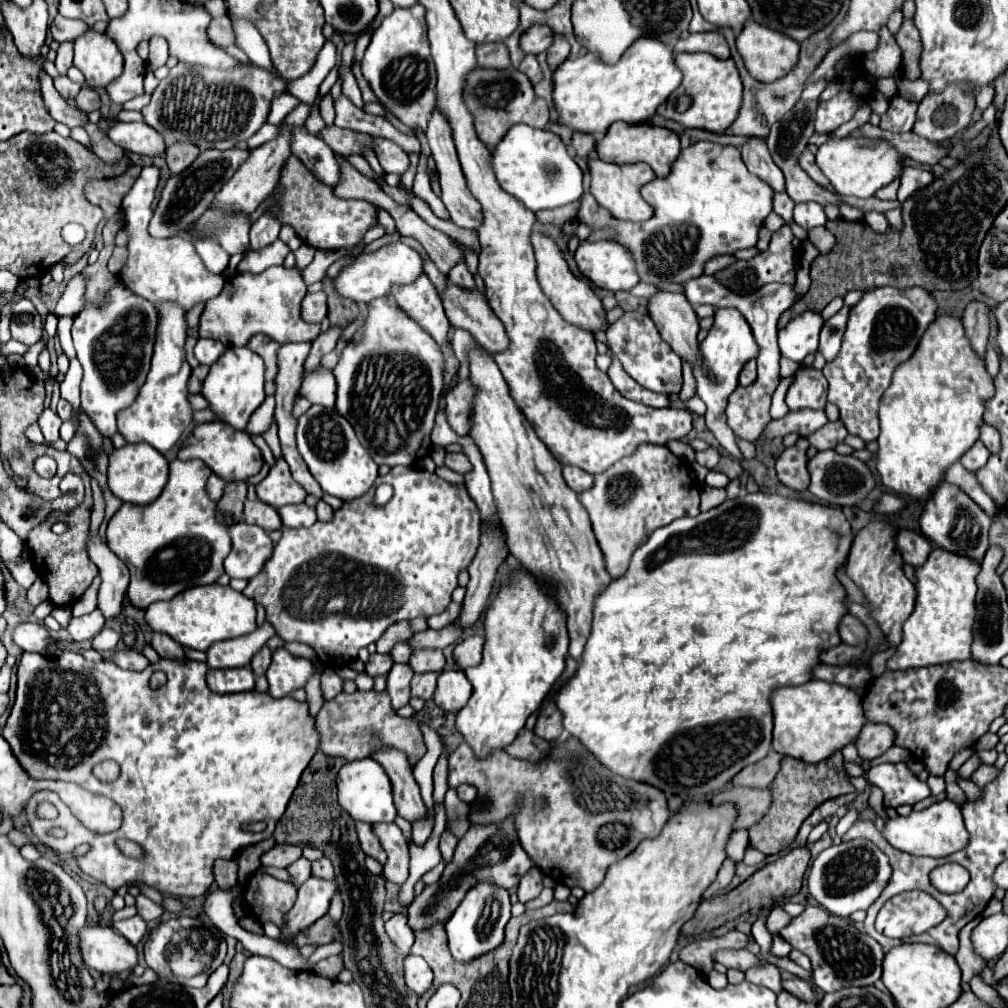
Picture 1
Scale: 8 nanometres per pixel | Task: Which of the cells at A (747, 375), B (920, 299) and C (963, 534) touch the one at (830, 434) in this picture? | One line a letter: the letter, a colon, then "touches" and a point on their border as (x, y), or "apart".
A: apart
B: touches (844, 426)
C: apart

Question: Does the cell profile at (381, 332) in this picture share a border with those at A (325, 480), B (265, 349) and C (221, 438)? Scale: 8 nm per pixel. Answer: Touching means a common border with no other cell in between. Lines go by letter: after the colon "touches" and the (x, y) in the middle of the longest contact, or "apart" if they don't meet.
A: touches (357, 436)
B: apart
C: apart

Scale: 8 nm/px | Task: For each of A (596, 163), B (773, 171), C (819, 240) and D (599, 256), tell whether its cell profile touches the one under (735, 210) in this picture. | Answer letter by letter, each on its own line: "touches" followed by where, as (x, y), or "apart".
A: touches (626, 219)
B: touches (755, 174)
C: apart
D: touches (628, 255)

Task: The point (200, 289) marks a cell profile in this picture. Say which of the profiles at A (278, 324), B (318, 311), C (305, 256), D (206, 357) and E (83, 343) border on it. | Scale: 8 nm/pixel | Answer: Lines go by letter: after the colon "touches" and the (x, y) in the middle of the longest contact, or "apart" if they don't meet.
A: touches (218, 294)
B: apart
C: apart
D: apart
E: touches (135, 292)

